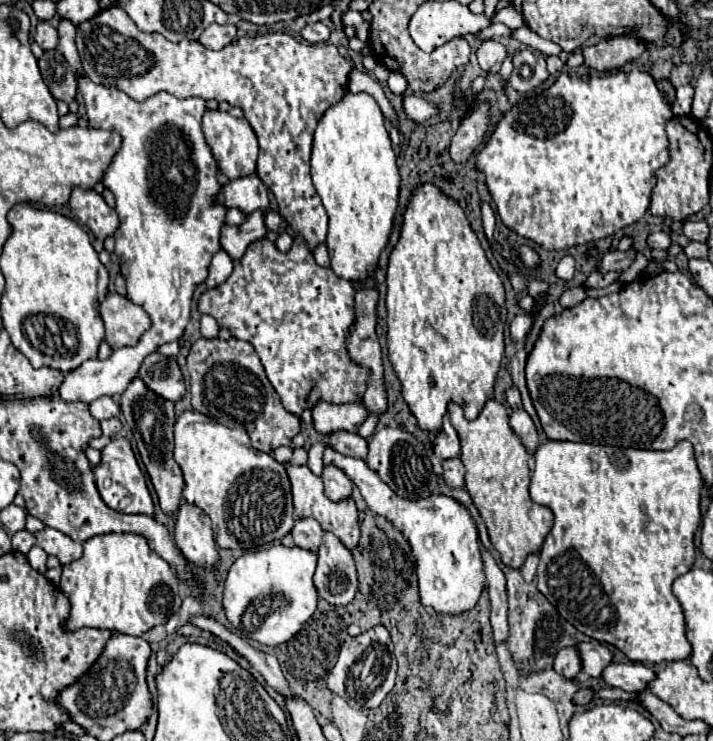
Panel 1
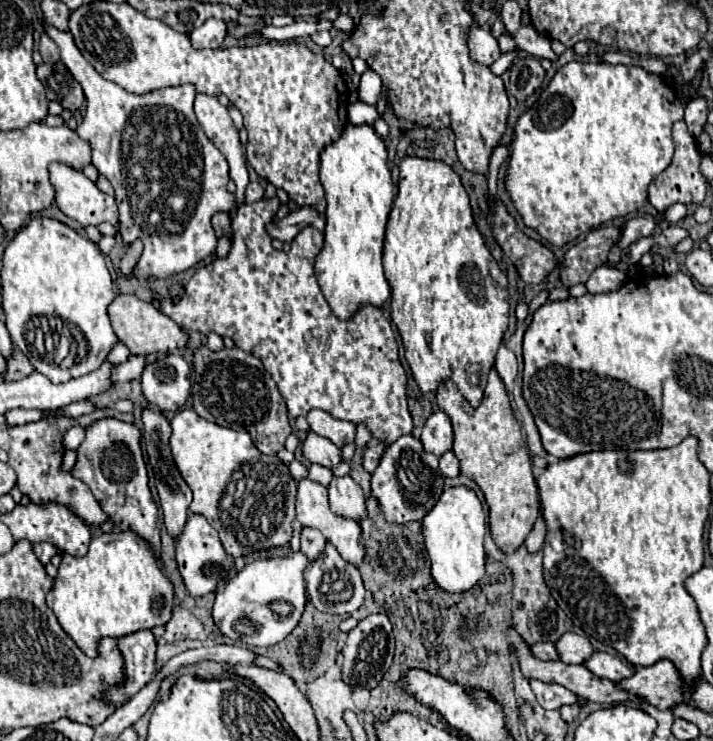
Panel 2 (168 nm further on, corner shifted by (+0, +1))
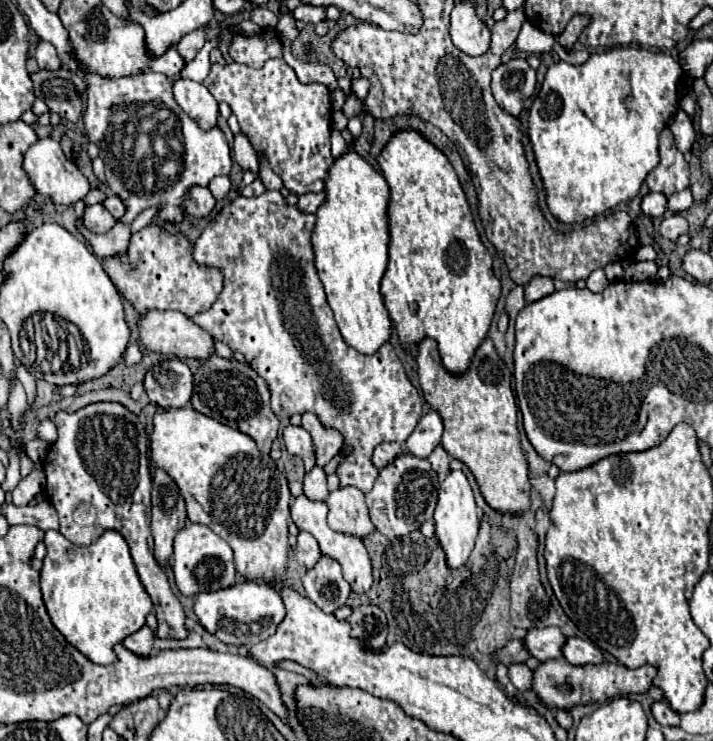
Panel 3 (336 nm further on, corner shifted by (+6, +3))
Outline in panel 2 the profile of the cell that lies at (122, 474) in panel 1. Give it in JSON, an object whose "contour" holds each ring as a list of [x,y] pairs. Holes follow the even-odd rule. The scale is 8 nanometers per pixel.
{"contour":[[[102,418],[86,428],[86,438],[76,450],[76,464],[70,474],[82,480],[100,508],[106,512],[108,520],[100,524],[102,532],[132,530],[148,542],[154,556],[160,558],[160,528],[158,528],[158,505],[148,488],[146,462],[140,448],[140,430],[134,424]]]}

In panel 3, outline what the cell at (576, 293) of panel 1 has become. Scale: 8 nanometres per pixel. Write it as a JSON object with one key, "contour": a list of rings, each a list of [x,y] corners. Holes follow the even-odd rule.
{"contour":[[[536,276],[532,278],[532,282],[526,286],[526,302],[536,302],[548,294],[554,292],[554,284],[552,278],[546,276]]]}

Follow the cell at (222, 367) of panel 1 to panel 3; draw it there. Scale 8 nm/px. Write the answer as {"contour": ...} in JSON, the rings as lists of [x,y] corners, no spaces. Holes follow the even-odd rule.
{"contour":[[[212,354],[208,360],[200,364],[198,372],[194,374],[194,394],[190,402],[196,412],[202,412],[218,420],[220,424],[248,434],[250,438],[254,438],[262,454],[270,454],[270,446],[278,436],[280,422],[270,408],[270,390],[266,380],[248,364],[242,364],[234,358],[226,360]]]}

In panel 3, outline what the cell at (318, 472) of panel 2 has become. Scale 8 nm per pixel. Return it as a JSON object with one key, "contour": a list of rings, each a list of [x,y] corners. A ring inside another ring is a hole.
{"contour":[[[314,466],[304,476],[304,494],[310,500],[326,500],[328,488],[326,488],[326,472],[322,466]]]}

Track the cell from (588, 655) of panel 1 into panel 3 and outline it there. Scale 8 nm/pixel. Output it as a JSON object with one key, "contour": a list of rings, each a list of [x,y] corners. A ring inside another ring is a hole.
{"contour":[[[552,626],[552,628],[528,630],[524,644],[534,658],[538,658],[540,662],[546,662],[546,660],[562,658],[562,648],[564,648],[566,640],[568,638],[562,634],[562,630],[558,626]]]}

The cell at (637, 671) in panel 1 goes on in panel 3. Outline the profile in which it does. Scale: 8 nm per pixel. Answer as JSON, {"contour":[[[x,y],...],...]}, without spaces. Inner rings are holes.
{"contour":[[[568,638],[564,644],[564,658],[572,666],[586,666],[586,664],[604,664],[604,656],[598,646],[582,638]]]}

